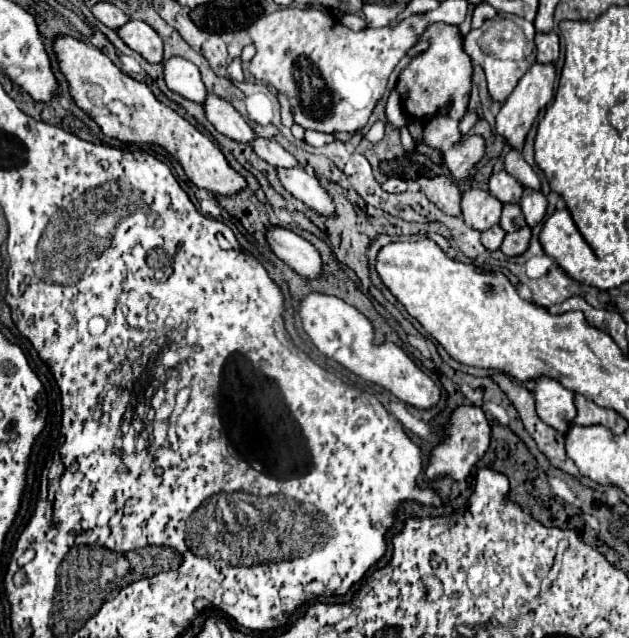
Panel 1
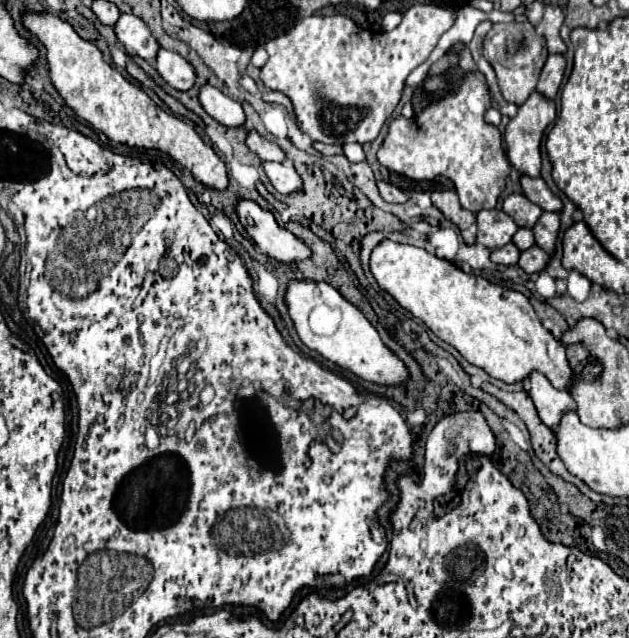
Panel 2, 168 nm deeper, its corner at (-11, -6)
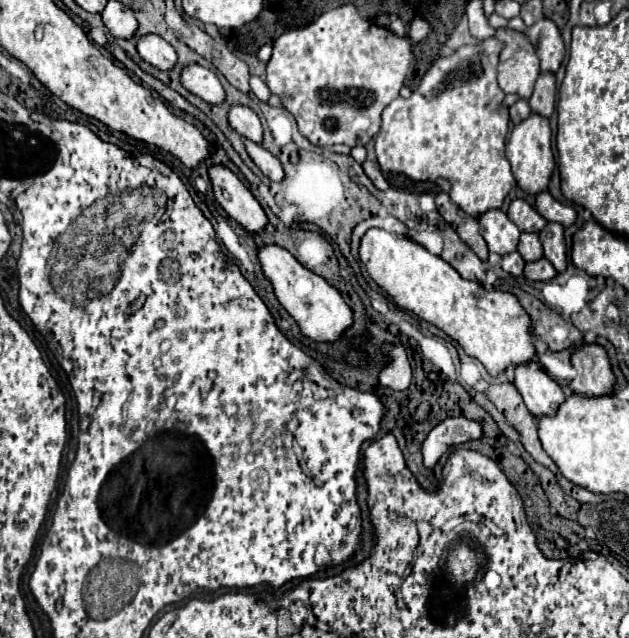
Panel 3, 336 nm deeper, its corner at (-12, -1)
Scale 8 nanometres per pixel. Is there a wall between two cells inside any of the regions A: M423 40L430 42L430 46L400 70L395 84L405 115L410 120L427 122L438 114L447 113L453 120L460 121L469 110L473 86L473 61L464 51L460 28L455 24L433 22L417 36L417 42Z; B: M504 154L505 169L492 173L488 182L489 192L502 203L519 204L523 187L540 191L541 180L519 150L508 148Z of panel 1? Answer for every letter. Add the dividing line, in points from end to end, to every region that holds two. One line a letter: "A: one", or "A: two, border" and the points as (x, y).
A: one
B: two, border (505, 168), (514, 178), (523, 186)

